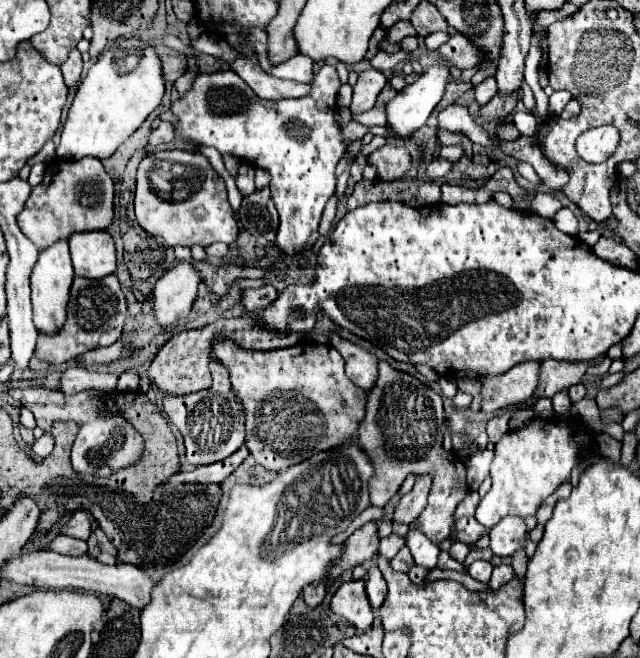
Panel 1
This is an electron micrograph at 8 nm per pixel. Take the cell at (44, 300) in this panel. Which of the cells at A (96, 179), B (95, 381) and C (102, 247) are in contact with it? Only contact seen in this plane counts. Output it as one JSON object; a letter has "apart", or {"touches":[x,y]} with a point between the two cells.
{"A":{"touches":[53,243]},"B":"apart","C":{"touches":[70,257]}}

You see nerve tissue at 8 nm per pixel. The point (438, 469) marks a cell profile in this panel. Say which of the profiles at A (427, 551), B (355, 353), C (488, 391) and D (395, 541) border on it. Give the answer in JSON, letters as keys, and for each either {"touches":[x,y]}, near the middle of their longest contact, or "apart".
{"A":{"touches":[424,533]},"B":{"touches":[377,378]},"C":"apart","D":"apart"}

